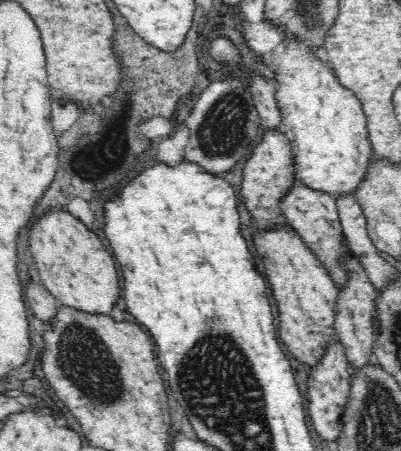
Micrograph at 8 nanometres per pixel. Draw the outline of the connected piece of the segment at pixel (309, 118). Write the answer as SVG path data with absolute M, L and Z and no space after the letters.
M265 18L261 22L249 22L245 19L241 24L241 36L245 39L247 48L254 52L253 56L266 63L265 68L273 72L277 81L273 88L282 118L279 129L287 137L293 150L297 178L308 187L327 193L335 200L339 195L353 195L366 173L369 161L375 156L369 138L367 117L359 98L339 83L336 74L314 54L308 42L285 37L286 30L278 24L272 24Z

